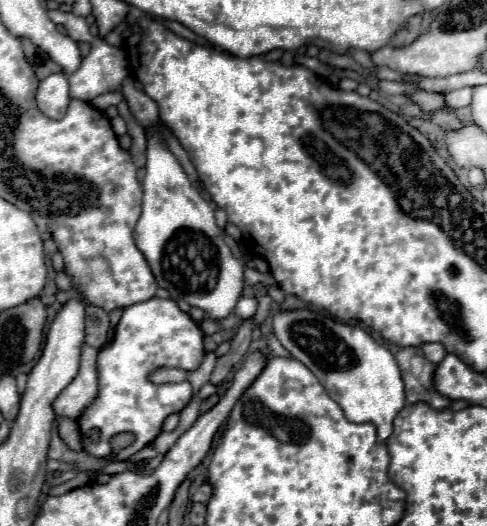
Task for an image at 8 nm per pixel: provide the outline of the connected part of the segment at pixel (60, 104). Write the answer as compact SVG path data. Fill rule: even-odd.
M52 74L40 82L36 92L36 102L40 112L44 112L52 120L64 118L70 96L68 96L68 80L64 74Z

